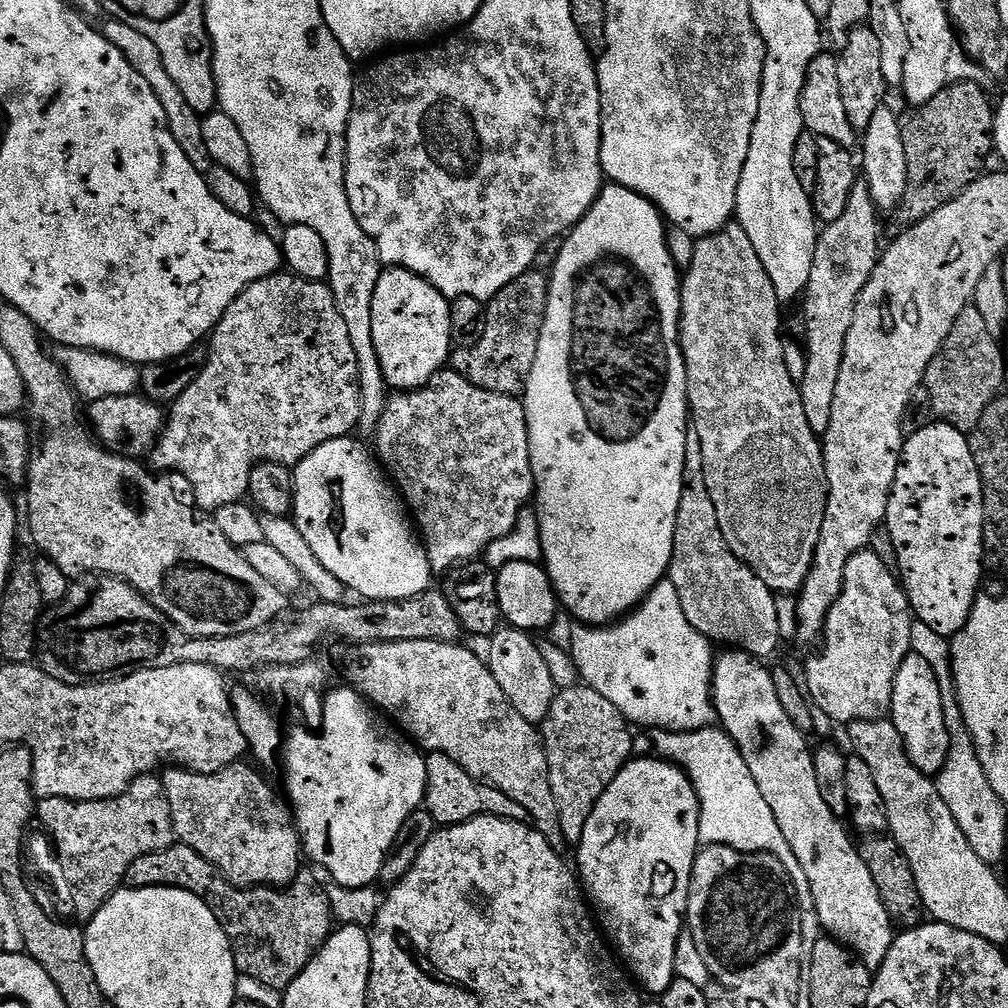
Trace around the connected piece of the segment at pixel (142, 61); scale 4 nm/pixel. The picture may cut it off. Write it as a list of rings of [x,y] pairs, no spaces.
[[[111,18],[105,19],[105,21],[105,24],[102,25],[105,38],[114,46],[118,46],[118,50],[122,52],[126,62],[130,62],[130,66],[134,66],[134,70],[138,70],[138,74],[142,74],[142,78],[146,78],[146,82],[150,86],[150,90],[154,90],[158,102],[162,102],[162,110],[166,110],[168,129],[170,134],[174,134],[174,142],[178,142],[178,146],[182,146],[182,154],[186,154],[186,158],[190,158],[194,170],[205,174],[209,172],[214,165],[210,158],[210,150],[206,150],[206,142],[202,138],[202,118],[194,110],[190,110],[190,102],[186,102],[186,94],[182,94],[182,90],[178,90],[178,85],[174,82],[174,78],[170,78],[166,66],[162,66],[162,54],[158,54],[158,46],[154,46],[154,42],[150,42],[150,38],[146,38],[146,34],[134,30],[134,26],[126,26],[126,22]]]

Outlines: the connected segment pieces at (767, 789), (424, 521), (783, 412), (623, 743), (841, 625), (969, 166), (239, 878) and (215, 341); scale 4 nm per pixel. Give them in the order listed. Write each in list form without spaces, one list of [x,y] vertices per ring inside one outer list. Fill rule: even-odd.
[[[739,650],[721,652],[715,657],[712,672],[712,702],[719,727],[738,746],[742,758],[746,758],[746,766],[750,766],[750,774],[754,782],[758,782],[758,791],[762,798],[766,798],[766,806],[770,806],[774,822],[778,822],[778,830],[782,830],[790,850],[794,850],[794,858],[798,858],[798,866],[802,866],[802,871],[806,873],[806,882],[810,882],[810,894],[814,894],[814,906],[818,910],[821,929],[831,939],[850,949],[866,967],[873,970],[880,968],[886,954],[890,954],[894,925],[878,894],[878,886],[874,886],[868,861],[860,856],[857,841],[848,837],[849,829],[840,825],[843,824],[841,817],[834,815],[830,806],[826,806],[822,790],[818,790],[818,778],[814,775],[812,761],[813,749],[808,748],[809,737],[800,732],[798,726],[790,722],[786,710],[782,710],[771,671],[767,667],[764,669],[757,657]]]
[[[451,370],[437,372],[435,378],[423,388],[414,388],[411,392],[397,391],[389,398],[388,404],[383,405],[384,413],[377,426],[374,439],[376,439],[375,455],[379,463],[386,469],[393,485],[398,489],[409,513],[422,537],[424,549],[428,552],[428,561],[433,573],[447,574],[453,568],[465,563],[475,561],[483,557],[484,551],[500,538],[506,538],[514,530],[518,522],[518,514],[523,508],[529,507],[536,491],[534,474],[530,466],[530,438],[528,437],[528,423],[526,422],[526,410],[523,399],[507,396],[506,394],[494,394],[490,390],[475,388],[466,378],[462,378]]]
[[[730,222],[722,231],[697,239],[694,262],[690,262],[690,266],[683,273],[680,285],[680,349],[686,366],[690,428],[698,434],[698,442],[702,442],[702,466],[706,474],[706,490],[710,490],[710,502],[714,502],[714,510],[718,510],[718,526],[722,526],[722,534],[733,554],[743,564],[750,565],[754,574],[758,574],[758,578],[766,582],[766,586],[773,594],[796,594],[810,574],[818,538],[822,534],[822,522],[826,518],[828,501],[828,479],[821,437],[815,436],[810,430],[810,422],[806,422],[806,410],[802,410],[800,385],[790,376],[787,362],[784,361],[786,344],[784,340],[780,341],[780,308],[782,301],[774,290],[774,282],[770,282],[770,274],[766,274],[762,258],[758,258],[754,245],[750,243],[746,230],[742,230],[740,224]]]
[[[577,686],[555,693],[549,714],[542,723],[542,739],[565,845],[579,845],[582,830],[598,798],[602,798],[606,786],[633,759],[631,731],[618,707],[602,698],[597,690]]]
[[[871,550],[854,554],[850,562],[846,562],[844,585],[824,627],[824,653],[814,657],[808,664],[806,691],[815,711],[821,717],[829,716],[834,723],[841,726],[885,719],[892,711],[894,678],[898,678],[898,666],[902,666],[902,662],[912,651],[913,623],[912,606],[908,603],[903,583],[898,579],[894,569],[886,566],[886,562],[882,562],[882,558],[878,558],[878,554]]]
[[[969,80],[961,84],[949,83],[941,92],[934,94],[930,102],[909,107],[908,113],[900,116],[902,130],[902,146],[906,146],[906,166],[908,167],[908,185],[906,194],[902,198],[899,208],[895,209],[894,217],[900,223],[901,229],[911,228],[922,218],[934,214],[946,202],[958,198],[980,176],[985,175],[989,167],[988,155],[993,155],[992,127],[994,100],[984,93],[985,89],[979,84],[972,84]]]
[[[237,762],[221,772],[198,774],[184,768],[169,767],[162,779],[166,798],[172,807],[172,825],[177,841],[202,854],[202,858],[213,864],[234,887],[284,888],[287,884],[293,884],[302,871],[300,834],[296,830],[291,807],[281,797],[280,801],[275,790],[259,776],[261,773],[252,768],[247,768],[244,762]]]
[[[277,274],[250,284],[248,289],[229,306],[224,317],[212,329],[206,347],[208,361],[202,374],[198,374],[198,378],[194,378],[194,383],[190,385],[190,390],[186,390],[186,394],[179,396],[167,409],[163,429],[157,436],[155,447],[150,453],[150,464],[153,469],[159,470],[161,473],[177,472],[178,475],[188,479],[188,484],[192,487],[193,494],[196,495],[194,504],[197,509],[215,514],[222,506],[241,503],[249,495],[248,479],[256,464],[274,462],[275,464],[295,466],[301,464],[318,446],[357,431],[362,411],[362,405],[360,405],[362,360],[358,354],[354,354],[346,318],[342,318],[342,314],[338,310],[338,302],[327,283],[318,280],[304,280],[301,276],[291,274]]]

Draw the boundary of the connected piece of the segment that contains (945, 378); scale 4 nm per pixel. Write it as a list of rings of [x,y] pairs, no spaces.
[[[976,307],[964,308],[924,375],[922,388],[930,398],[935,419],[965,434],[976,429],[982,414],[986,414],[986,406],[1003,393],[1004,352],[996,345],[992,332]]]

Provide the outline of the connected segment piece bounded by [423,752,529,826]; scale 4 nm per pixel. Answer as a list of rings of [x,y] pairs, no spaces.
[[[430,752],[425,755],[424,761],[426,762],[426,790],[423,807],[435,818],[437,825],[465,824],[468,820],[479,816],[497,816],[519,824],[529,823],[526,810],[522,810],[522,806],[518,806],[514,798],[506,798],[502,790],[475,780],[446,754]]]

